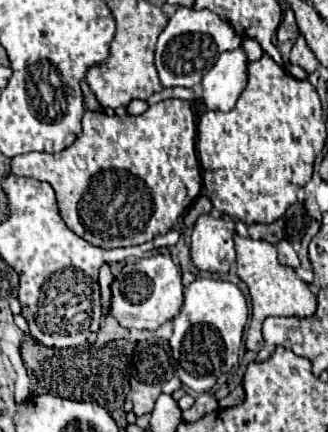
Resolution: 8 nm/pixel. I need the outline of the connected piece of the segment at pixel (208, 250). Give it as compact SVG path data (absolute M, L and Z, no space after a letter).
M200 215L192 231L190 261L200 271L226 275L236 259L234 221L228 217Z

